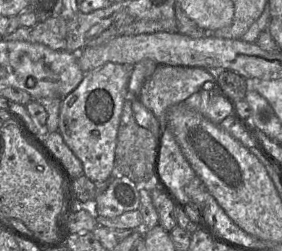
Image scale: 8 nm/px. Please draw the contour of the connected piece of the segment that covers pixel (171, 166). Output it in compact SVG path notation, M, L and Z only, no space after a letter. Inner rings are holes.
M167 115L167 128L164 129L164 132L163 132L161 138L162 138L162 140L160 140L159 161L158 161L158 167L157 167L158 176L170 188L170 190L173 192L175 197L180 202L189 201L188 196L185 192L185 187L197 175L194 172L194 170L192 169L192 167L189 164L189 162L187 161L187 159L184 157L184 155L180 149L180 146L178 145L177 141L175 140L175 137L172 134L170 128L168 128L168 115Z

